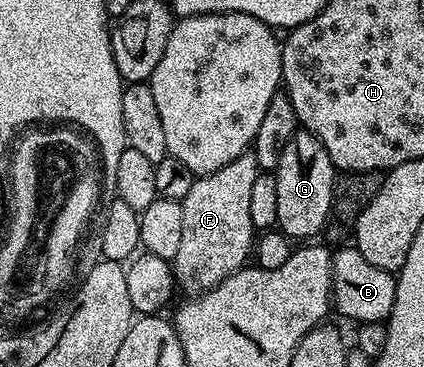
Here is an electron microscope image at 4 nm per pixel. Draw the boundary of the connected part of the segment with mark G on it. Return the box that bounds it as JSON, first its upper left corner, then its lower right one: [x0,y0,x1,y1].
[273,129,336,241]

